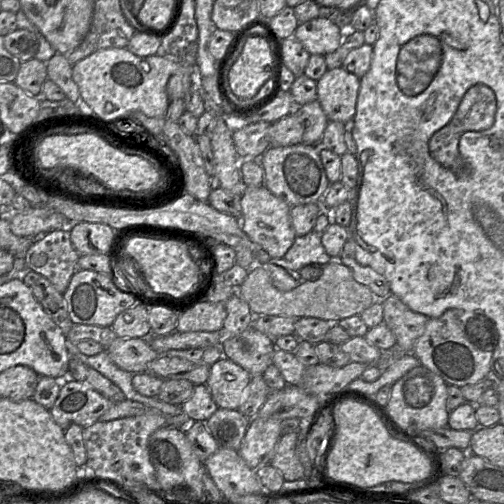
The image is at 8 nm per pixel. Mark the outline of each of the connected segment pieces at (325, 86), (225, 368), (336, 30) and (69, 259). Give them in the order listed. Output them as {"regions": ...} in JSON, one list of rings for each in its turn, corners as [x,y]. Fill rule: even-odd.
{"regions":[[[[343,67],[328,69],[317,81],[317,100],[329,121],[350,124],[356,113],[360,78]]],[[[223,356],[210,367],[206,385],[218,408],[237,410],[246,395],[251,377],[243,367]]],[[[317,17],[299,24],[294,32],[310,55],[325,56],[341,47],[346,29],[330,19]]],[[[54,230],[34,239],[24,261],[27,270],[47,278],[63,294],[78,270],[79,256],[71,243],[69,230]]]]}

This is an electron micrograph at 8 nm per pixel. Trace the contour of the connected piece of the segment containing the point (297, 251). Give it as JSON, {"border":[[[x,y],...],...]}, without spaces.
{"border":[[[314,230],[304,236],[296,236],[293,245],[283,258],[298,273],[308,264],[326,265],[333,260],[322,244],[321,234]]]}

